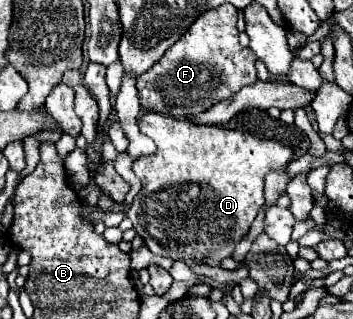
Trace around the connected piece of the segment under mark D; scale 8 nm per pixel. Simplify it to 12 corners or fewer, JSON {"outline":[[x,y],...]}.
{"outline":[[146,112],[128,218],[146,246],[220,262],[292,148]]}

